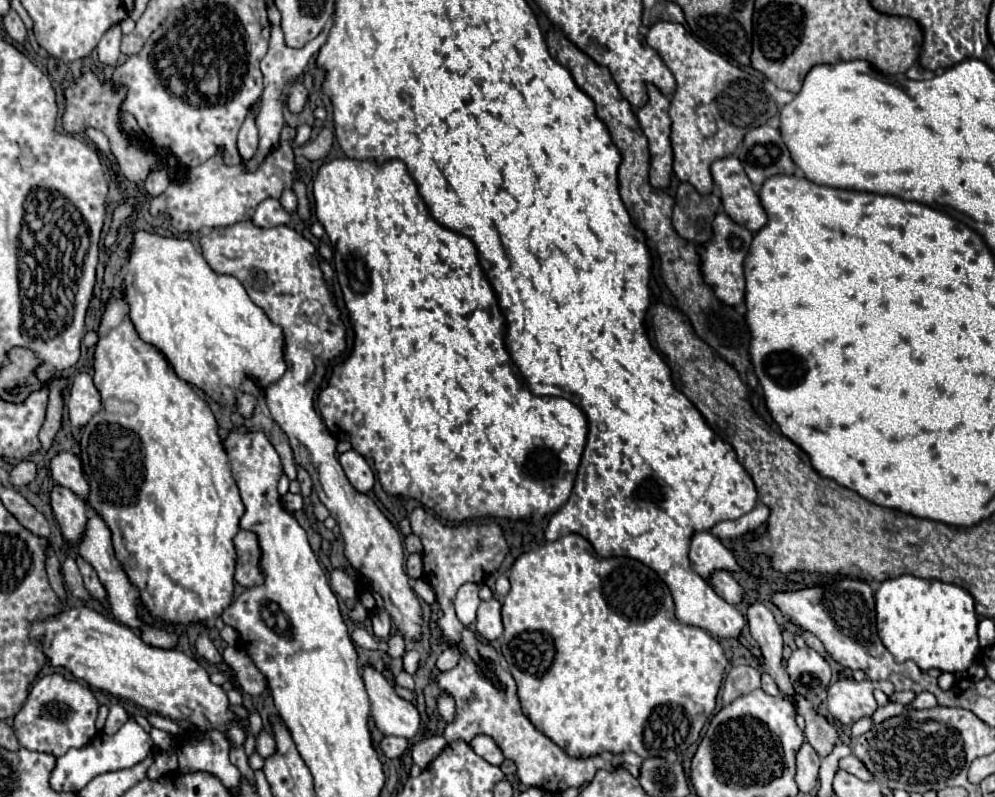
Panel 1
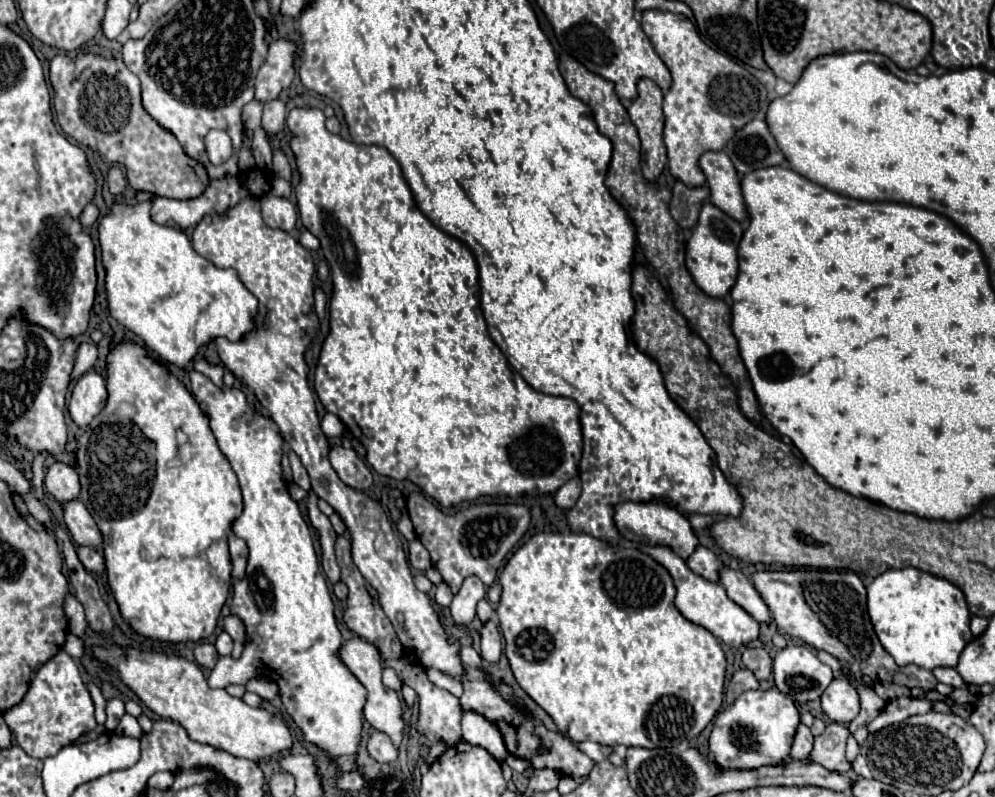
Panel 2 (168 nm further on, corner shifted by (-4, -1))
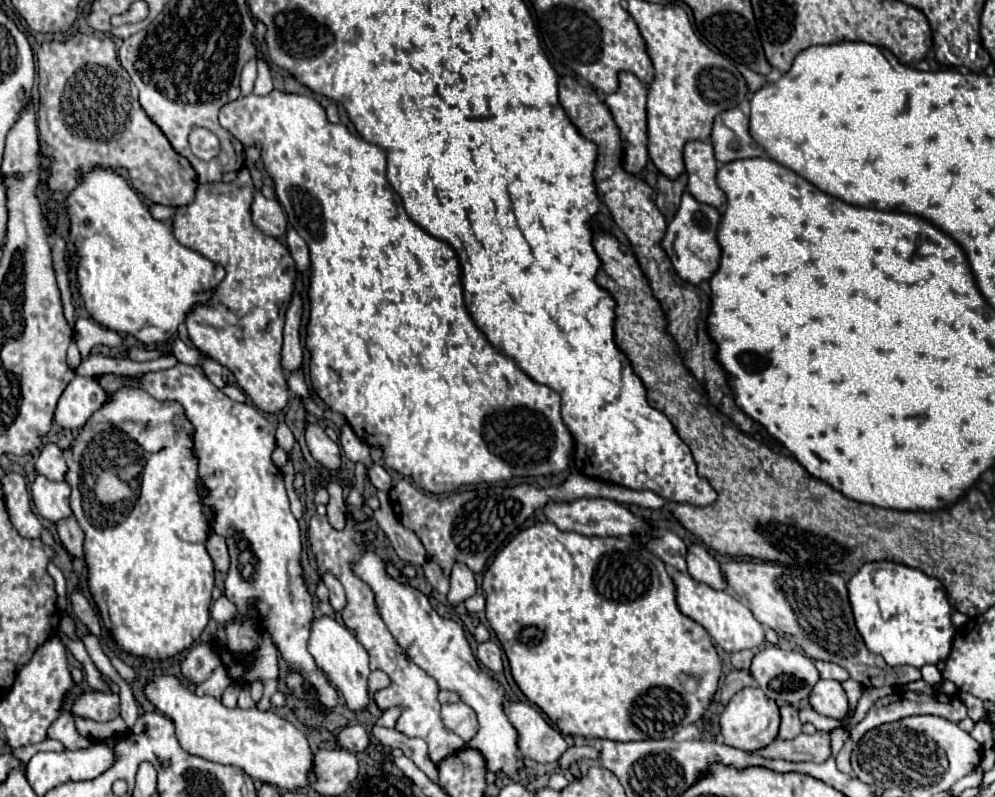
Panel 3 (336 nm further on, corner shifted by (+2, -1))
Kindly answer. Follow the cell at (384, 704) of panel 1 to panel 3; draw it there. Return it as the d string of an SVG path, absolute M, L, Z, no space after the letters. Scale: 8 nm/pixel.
M322 616L312 622L312 636L308 642L308 652L314 656L320 670L326 672L330 682L338 688L338 692L346 698L346 704L352 712L364 712L370 706L370 694L368 694L368 652L364 646L354 638L354 634L336 620Z

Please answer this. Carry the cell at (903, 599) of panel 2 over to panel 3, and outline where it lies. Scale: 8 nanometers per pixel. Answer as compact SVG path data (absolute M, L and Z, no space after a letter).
M870 562L870 564L864 564L850 578L848 594L850 594L858 632L862 634L868 650L874 654L880 654L886 660L886 664L890 666L910 664L910 666L922 668L926 664L938 664L940 660L948 658L956 628L952 624L952 606L946 596L946 588L940 580L934 580L926 576L924 572L918 572L916 568L904 566L904 564Z

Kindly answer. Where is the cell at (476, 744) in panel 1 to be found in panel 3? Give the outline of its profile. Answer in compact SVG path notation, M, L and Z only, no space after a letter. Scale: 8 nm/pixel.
M444 704L442 720L446 728L458 734L464 742L470 742L474 738L474 732L478 732L478 718L474 716L474 710L468 704Z

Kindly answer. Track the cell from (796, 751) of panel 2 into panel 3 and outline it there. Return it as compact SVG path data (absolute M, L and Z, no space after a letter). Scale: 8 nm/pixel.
M782 706L780 716L782 716L782 724L778 736L782 740L794 740L802 732L802 722L798 720L798 712L792 706Z

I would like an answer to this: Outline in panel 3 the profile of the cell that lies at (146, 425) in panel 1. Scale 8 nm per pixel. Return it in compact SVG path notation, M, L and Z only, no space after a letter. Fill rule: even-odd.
M122 386L90 416L86 426L74 438L74 446L66 452L66 482L72 488L70 504L74 518L86 534L84 554L90 572L88 586L90 590L104 594L116 644L136 656L162 660L180 654L198 640L210 620L214 562L210 560L204 542L206 536L210 536L212 512L202 504L198 458L194 456L192 438L194 426L186 420L186 412L178 402L160 402L138 386ZM106 470L112 470L120 480L138 488L138 494L126 502L100 506L92 490L98 474Z

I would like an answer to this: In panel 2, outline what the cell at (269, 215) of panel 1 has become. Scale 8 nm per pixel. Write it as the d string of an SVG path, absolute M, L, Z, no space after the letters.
M266 194L266 196L262 196L262 218L264 218L266 226L290 232L296 226L298 212L290 200Z

